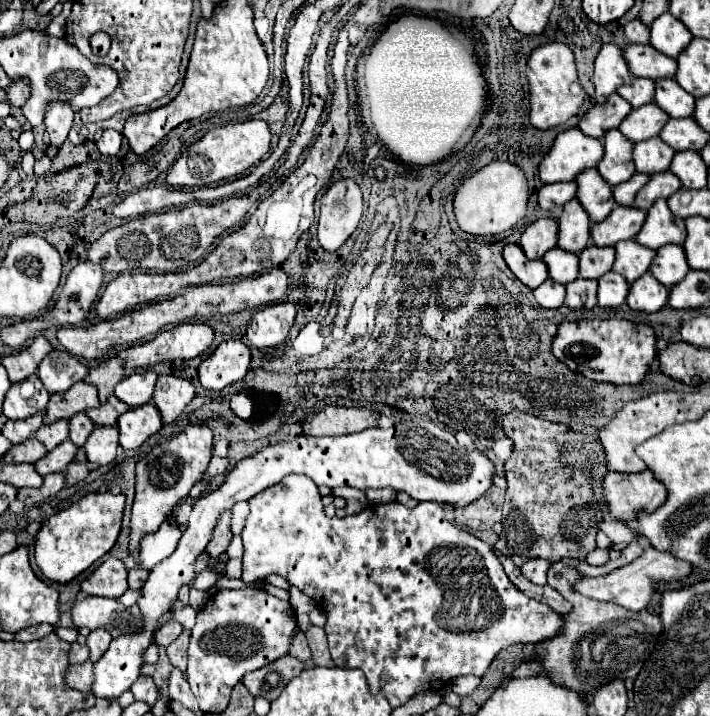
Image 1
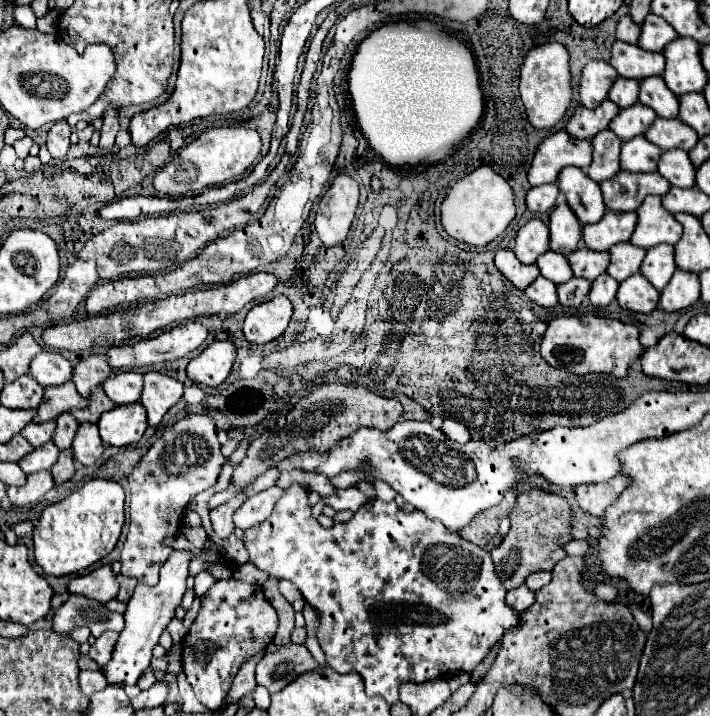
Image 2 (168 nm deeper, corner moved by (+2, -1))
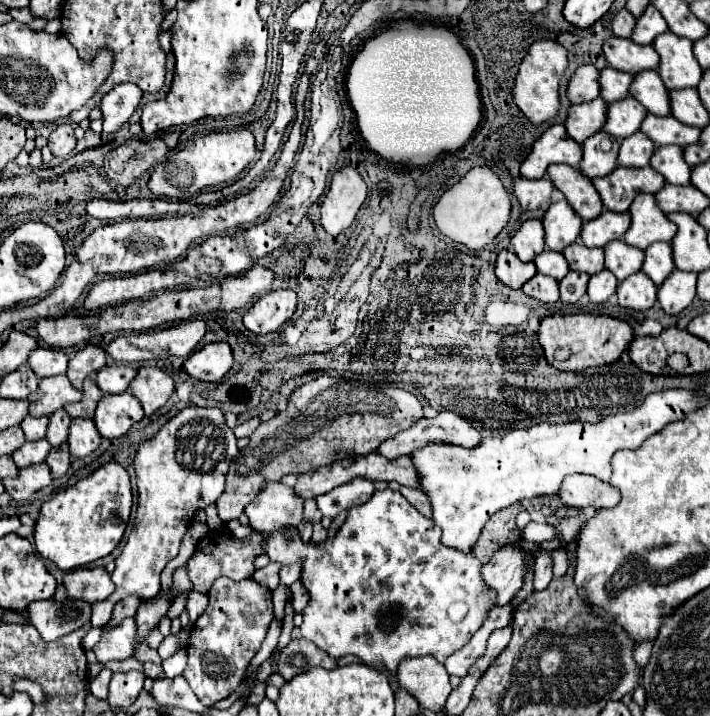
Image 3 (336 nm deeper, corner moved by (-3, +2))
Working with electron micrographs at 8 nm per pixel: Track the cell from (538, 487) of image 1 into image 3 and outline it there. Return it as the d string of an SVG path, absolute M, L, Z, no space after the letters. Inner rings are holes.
M512 545L502 547L494 557L482 565L482 581L496 591L494 605L508 605L514 593L522 587L522 577L526 573L524 567L526 551L520 551Z

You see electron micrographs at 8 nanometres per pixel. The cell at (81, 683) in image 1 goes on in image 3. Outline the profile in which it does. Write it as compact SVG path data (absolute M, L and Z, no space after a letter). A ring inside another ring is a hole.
M102 669L92 681L90 681L90 691L96 699L106 699L108 697L108 683L110 683L112 671L110 669Z

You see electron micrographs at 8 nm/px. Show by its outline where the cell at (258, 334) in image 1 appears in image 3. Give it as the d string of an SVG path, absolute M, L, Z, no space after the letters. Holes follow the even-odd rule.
M276 289L260 297L244 315L244 325L252 333L278 331L296 311L296 293L290 289Z

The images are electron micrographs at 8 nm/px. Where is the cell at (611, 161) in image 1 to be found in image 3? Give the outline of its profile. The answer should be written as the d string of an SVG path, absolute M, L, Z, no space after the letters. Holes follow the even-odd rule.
M604 131L594 133L582 143L582 161L580 171L588 177L604 177L616 169L620 141L606 135Z

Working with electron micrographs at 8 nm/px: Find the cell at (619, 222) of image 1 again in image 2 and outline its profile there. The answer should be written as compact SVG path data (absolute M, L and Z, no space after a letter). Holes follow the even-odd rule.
M605 212L597 224L583 226L583 242L591 250L609 250L613 244L627 242L637 226L635 212Z

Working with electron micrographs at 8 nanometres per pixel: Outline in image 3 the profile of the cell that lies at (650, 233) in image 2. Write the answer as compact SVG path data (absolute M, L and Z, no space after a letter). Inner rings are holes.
M640 193L632 205L630 205L630 229L624 235L624 241L632 247L638 249L646 249L648 245L656 243L656 241L666 241L670 243L674 233L676 233L676 225L672 221L666 219L666 215L658 209L654 195L648 193Z

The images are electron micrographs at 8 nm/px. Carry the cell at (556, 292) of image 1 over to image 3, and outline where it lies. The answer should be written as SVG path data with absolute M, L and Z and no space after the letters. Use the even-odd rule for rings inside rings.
M534 275L530 281L522 285L522 291L528 297L534 297L542 303L554 303L558 301L558 281L548 275Z

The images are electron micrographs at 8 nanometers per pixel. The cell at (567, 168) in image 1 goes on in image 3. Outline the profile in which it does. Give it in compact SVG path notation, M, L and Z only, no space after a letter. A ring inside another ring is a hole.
M552 125L534 141L530 153L520 165L520 175L526 179L542 179L546 175L546 167L552 163L578 167L580 161L582 147L568 137L564 125Z

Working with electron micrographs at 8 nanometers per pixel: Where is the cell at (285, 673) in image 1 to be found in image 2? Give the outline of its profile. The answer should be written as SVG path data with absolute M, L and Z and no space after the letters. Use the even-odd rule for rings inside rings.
M287 644L277 650L265 652L255 670L255 680L259 686L267 688L271 694L283 690L299 674L319 668L311 652L303 644Z

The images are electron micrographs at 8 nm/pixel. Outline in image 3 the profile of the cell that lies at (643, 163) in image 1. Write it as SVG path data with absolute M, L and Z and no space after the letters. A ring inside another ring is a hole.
M636 131L632 137L622 139L618 165L620 167L646 167L654 149L656 149L654 143L642 131Z

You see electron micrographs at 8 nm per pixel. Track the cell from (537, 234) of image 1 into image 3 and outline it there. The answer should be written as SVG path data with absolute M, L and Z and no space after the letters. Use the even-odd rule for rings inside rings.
M538 219L524 221L522 227L516 231L516 235L510 239L510 245L514 247L514 253L518 255L520 261L532 261L546 247L542 221Z

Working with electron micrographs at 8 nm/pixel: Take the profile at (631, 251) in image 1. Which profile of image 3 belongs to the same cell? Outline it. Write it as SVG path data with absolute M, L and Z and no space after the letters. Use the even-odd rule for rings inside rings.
M610 241L604 247L606 269L616 275L618 281L624 281L628 275L638 273L644 261L644 251L626 245L624 241Z

